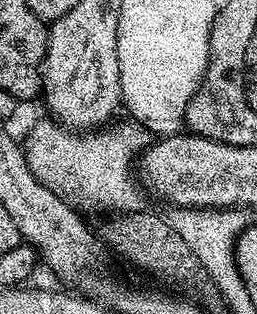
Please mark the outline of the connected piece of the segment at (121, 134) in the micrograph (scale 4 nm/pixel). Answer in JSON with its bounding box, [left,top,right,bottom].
[25,120,153,212]

